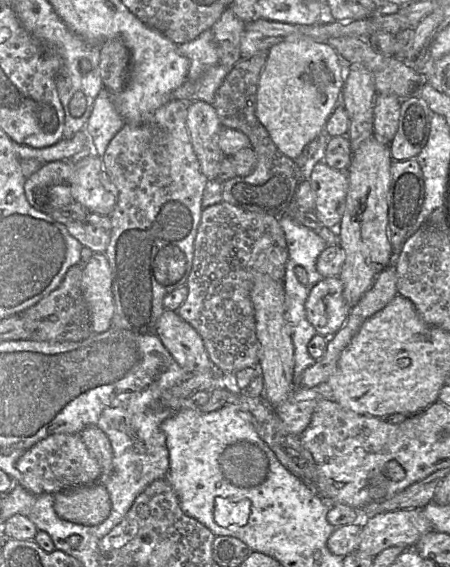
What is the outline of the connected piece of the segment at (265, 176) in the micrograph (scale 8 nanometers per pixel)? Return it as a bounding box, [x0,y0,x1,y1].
[206,52,301,220]

